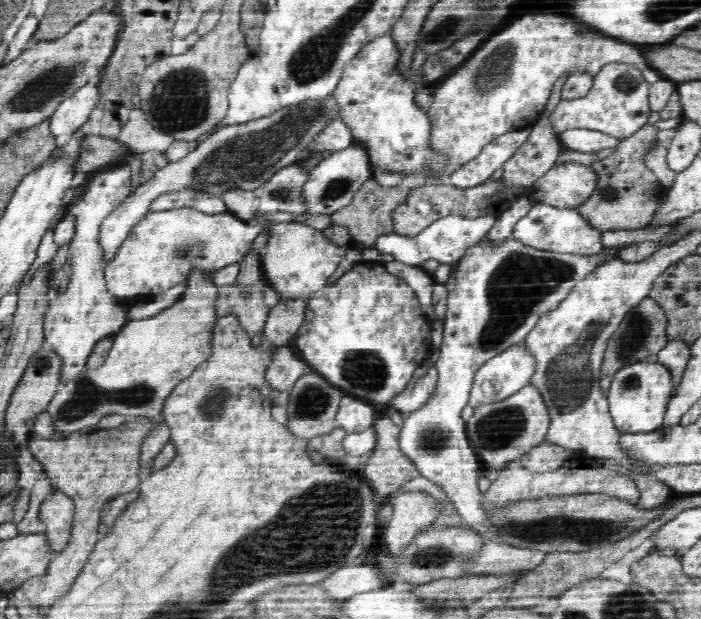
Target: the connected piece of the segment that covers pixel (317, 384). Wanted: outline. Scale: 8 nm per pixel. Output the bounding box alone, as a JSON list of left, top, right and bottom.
[285,372,343,440]

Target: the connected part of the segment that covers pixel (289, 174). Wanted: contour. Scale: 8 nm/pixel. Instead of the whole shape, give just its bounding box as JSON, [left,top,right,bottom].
[254,165,311,217]

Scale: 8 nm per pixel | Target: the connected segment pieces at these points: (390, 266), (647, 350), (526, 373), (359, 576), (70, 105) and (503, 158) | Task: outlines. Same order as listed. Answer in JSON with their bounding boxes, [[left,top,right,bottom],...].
[[384,260,435,321],[601,297,669,377],[468,341,536,407],[322,561,389,601],[50,86,99,147],[447,128,530,188]]

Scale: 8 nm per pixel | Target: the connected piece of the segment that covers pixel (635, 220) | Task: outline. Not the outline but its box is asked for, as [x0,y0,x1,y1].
[578,125,665,232]

